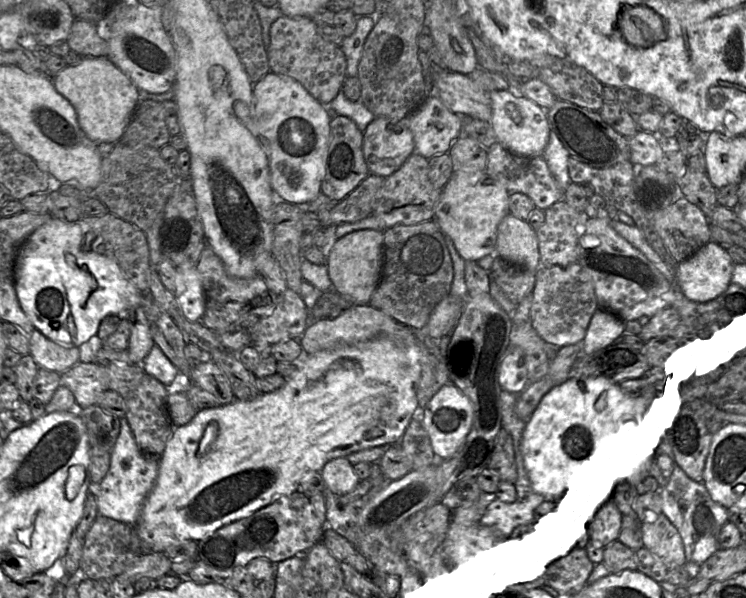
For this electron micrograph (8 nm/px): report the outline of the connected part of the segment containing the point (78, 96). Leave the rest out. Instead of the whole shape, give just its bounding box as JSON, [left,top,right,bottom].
[52,56,139,144]

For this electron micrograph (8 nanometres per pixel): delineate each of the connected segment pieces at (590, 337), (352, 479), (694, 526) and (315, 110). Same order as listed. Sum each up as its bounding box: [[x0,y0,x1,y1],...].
[[581,311,626,356],[321,457,360,495],[660,465,728,563],[247,72,330,203]]

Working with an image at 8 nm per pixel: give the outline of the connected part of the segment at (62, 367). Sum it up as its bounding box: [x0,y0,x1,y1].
[30,330,81,373]

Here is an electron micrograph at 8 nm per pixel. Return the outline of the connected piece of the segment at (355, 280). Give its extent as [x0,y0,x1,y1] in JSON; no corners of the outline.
[327,229,383,305]

